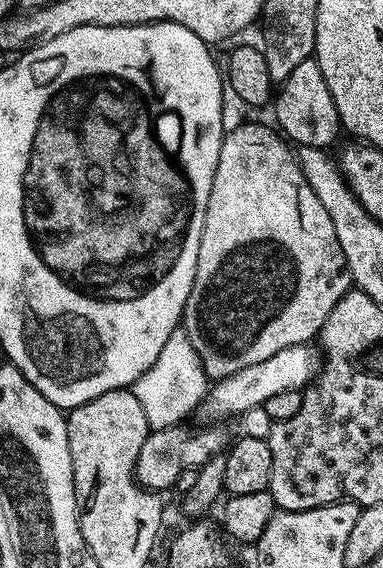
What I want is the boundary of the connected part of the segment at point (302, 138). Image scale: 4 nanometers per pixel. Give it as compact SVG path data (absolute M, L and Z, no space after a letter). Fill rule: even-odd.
M314 59L303 61L298 63L298 67L294 67L290 79L286 79L279 86L274 97L275 105L277 121L275 124L279 132L297 146L327 150L328 144L342 133L340 116L334 107L330 87L326 87L326 79L322 79L322 67L318 67Z

